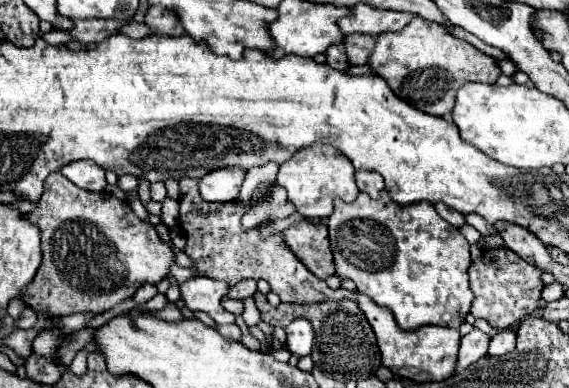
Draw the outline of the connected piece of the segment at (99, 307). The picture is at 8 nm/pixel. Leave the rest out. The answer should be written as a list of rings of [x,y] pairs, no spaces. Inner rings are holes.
[[[54,172],[50,178],[46,178],[38,208],[26,218],[34,222],[42,232],[42,264],[36,272],[36,278],[20,294],[20,300],[36,312],[48,312],[56,318],[76,312],[102,314],[114,308],[118,302],[130,298],[138,286],[146,282],[158,284],[164,280],[170,274],[170,266],[174,264],[174,252],[170,244],[158,236],[150,222],[140,220],[128,202],[118,200],[110,192],[82,190],[60,172]]]

